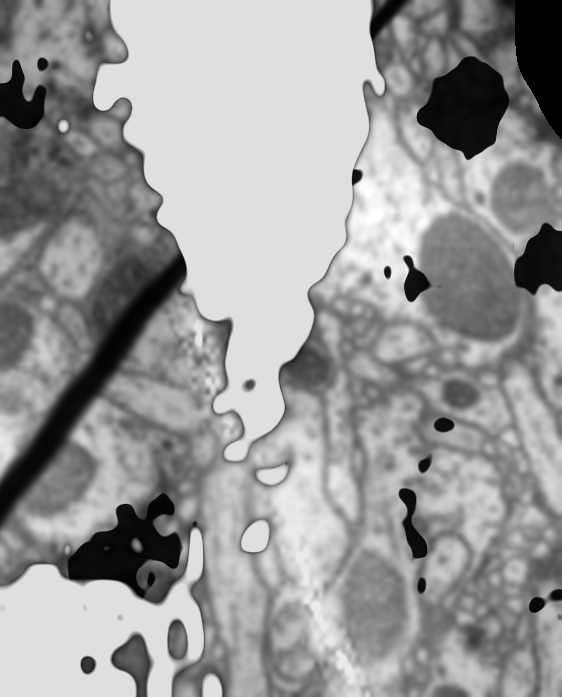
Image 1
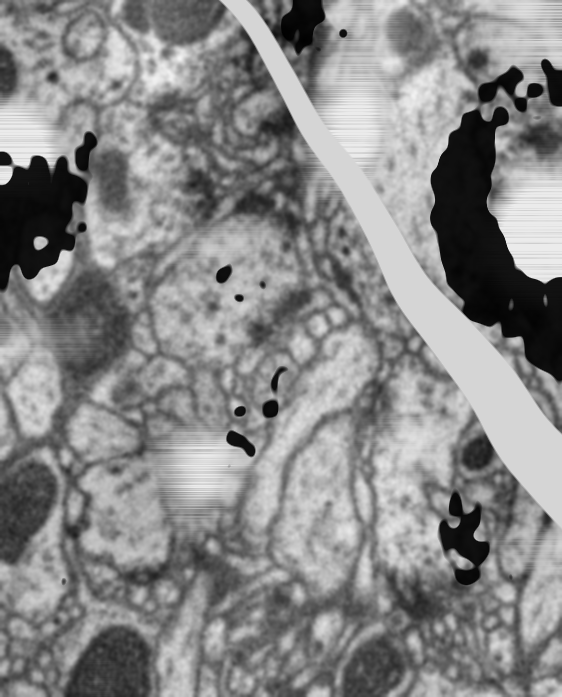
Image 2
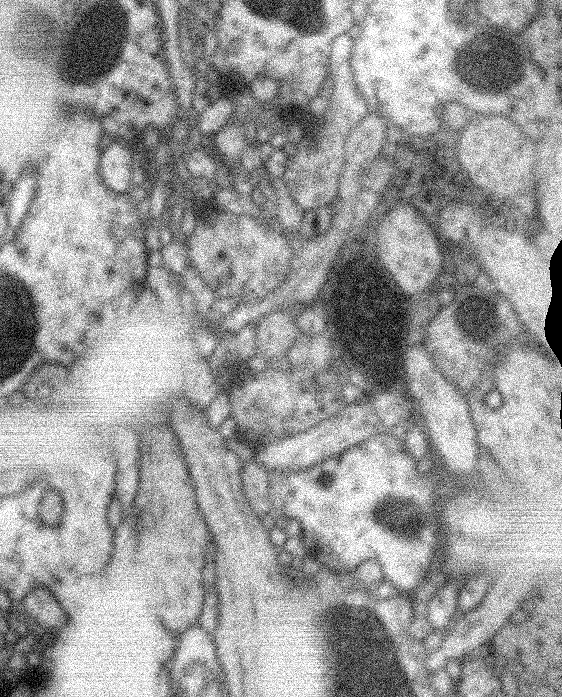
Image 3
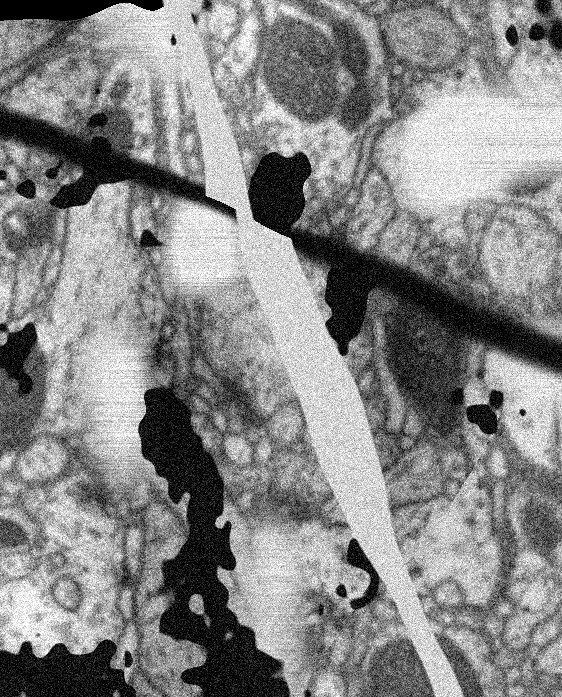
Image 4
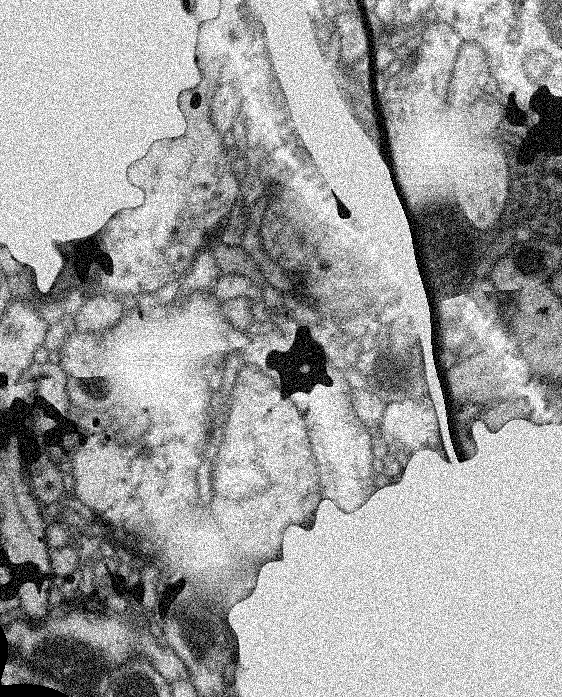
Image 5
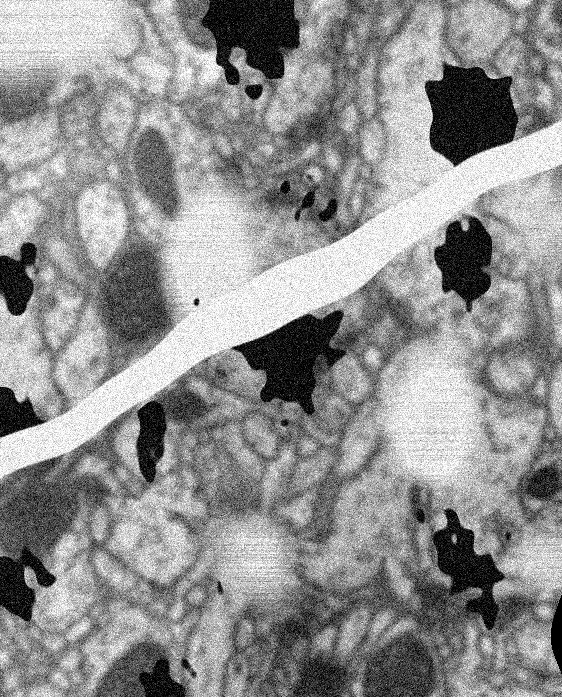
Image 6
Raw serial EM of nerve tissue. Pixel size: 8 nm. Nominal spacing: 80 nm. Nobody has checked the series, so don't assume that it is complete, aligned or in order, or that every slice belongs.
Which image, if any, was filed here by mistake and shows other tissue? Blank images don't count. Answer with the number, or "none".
none

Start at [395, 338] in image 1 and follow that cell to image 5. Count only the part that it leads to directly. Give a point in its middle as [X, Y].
[101, 311]

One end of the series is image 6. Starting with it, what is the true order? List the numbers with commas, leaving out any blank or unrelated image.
6, 2, 5, 4, 3, 1

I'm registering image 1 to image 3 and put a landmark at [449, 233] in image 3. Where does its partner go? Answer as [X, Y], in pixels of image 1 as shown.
[30, 234]

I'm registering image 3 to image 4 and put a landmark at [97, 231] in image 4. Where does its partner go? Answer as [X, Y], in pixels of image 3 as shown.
[67, 176]

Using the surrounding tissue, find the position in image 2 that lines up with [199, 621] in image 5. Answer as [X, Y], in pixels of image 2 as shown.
[360, 676]

